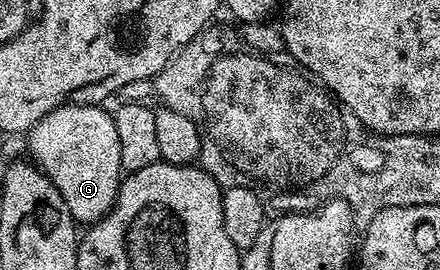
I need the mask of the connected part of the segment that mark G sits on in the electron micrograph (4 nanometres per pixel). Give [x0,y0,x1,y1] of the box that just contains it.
[27,104,122,226]

